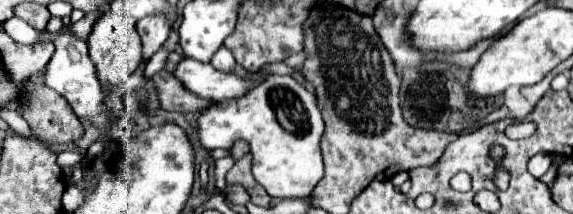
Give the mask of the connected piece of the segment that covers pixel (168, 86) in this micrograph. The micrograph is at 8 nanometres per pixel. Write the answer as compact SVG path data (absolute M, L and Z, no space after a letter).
M158 71L154 77L154 89L158 91L158 103L164 111L180 111L180 113L198 113L210 105L210 101L198 99L190 91L182 87L182 83L168 71Z

